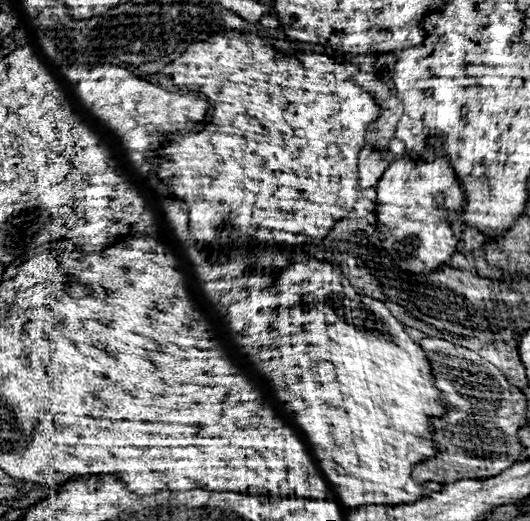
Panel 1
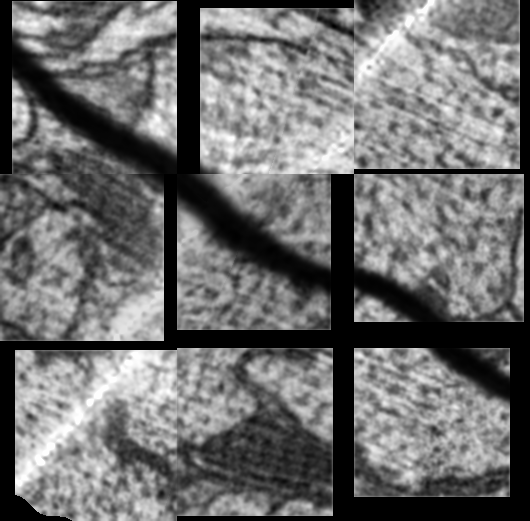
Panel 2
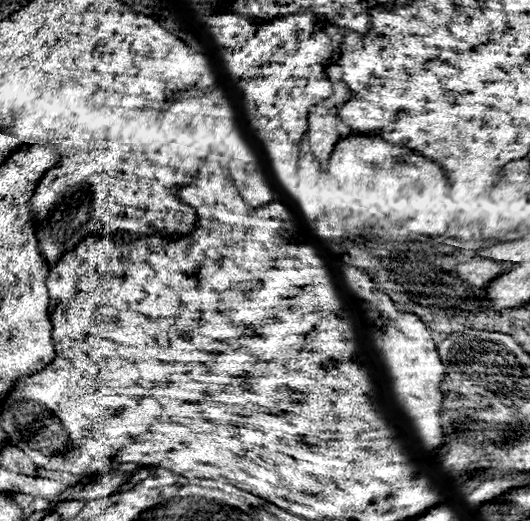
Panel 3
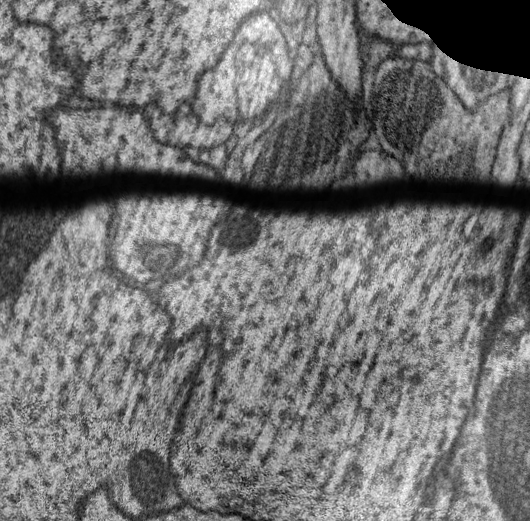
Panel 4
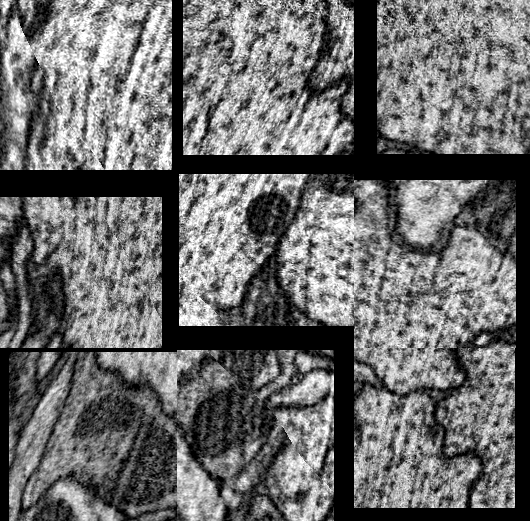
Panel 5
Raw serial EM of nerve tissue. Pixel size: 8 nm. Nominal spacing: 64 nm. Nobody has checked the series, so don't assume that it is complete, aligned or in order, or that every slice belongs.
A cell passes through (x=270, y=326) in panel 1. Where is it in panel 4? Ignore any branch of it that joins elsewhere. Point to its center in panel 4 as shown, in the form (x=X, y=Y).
(x=342, y=316)

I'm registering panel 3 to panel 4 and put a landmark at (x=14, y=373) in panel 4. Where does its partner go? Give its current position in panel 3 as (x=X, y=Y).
(x=83, y=23)

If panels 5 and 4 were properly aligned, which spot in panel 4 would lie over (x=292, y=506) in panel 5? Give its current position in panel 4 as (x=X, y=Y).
(x=266, y=34)

